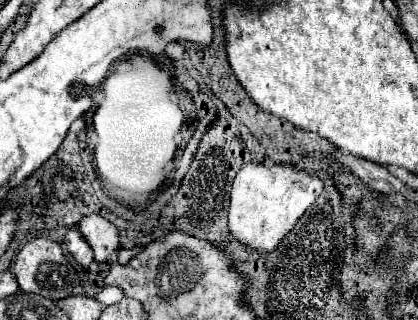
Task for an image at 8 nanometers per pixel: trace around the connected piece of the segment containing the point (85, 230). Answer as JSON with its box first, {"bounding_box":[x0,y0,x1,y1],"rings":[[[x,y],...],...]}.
{"bounding_box":[77,214,119,262],"rings":[[[91,214],[91,216],[81,218],[77,224],[77,230],[91,246],[97,262],[107,262],[119,248],[117,228],[109,220],[105,220],[103,216]]]}

